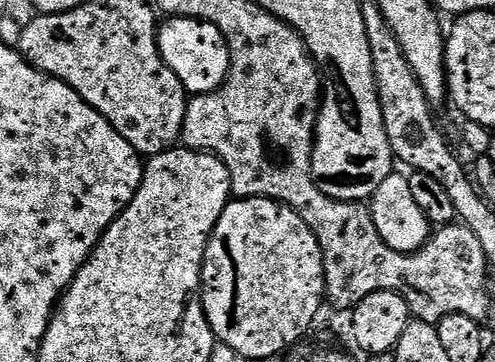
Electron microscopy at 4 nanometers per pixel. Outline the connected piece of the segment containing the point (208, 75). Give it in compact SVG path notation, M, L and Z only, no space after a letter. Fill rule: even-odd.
M190 17L162 20L157 31L157 46L167 67L171 67L183 83L186 94L215 91L229 76L229 44L219 27L209 21L196 21Z

